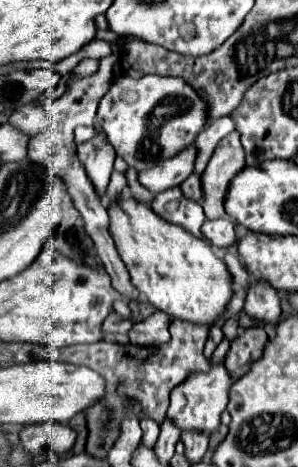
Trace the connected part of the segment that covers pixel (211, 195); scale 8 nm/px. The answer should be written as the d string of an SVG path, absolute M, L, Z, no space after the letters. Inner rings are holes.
M231 132L217 144L205 172L201 174L201 188L203 188L201 206L205 210L207 220L217 220L227 216L223 208L223 198L231 178L243 166L245 166L245 154L239 136L237 132Z

